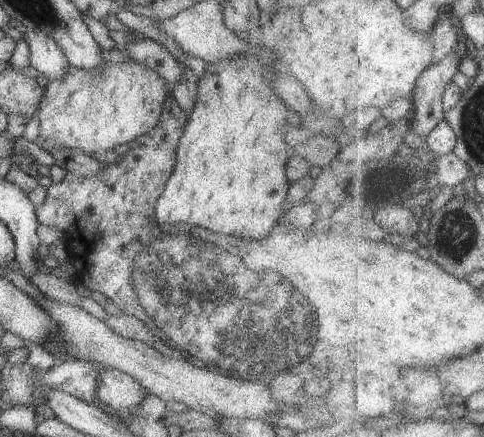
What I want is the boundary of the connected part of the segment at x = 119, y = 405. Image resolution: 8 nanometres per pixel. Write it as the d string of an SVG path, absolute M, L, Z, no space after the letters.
M103 366L99 374L97 395L100 402L113 408L118 416L135 410L150 394L138 381L125 372Z

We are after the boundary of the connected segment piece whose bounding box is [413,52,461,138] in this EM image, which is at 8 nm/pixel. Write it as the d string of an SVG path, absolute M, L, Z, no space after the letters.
M454 52L440 62L430 65L418 79L414 94L413 130L428 138L431 132L447 118L444 97L448 85L460 72L461 59Z

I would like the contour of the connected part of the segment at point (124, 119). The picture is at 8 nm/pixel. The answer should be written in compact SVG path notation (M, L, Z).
M128 59L119 63L104 61L92 71L70 65L63 77L52 79L44 89L38 108L40 133L36 142L48 152L65 146L92 156L93 152L112 150L150 132L160 120L172 85L148 65Z

